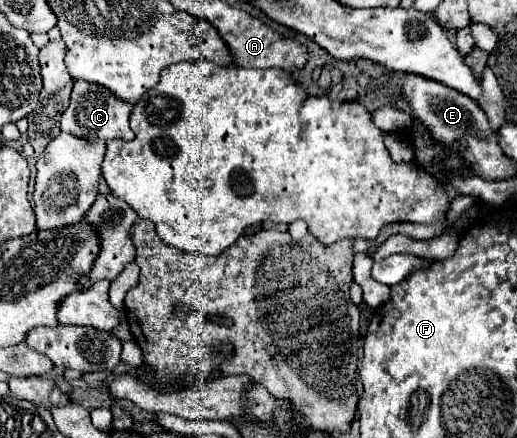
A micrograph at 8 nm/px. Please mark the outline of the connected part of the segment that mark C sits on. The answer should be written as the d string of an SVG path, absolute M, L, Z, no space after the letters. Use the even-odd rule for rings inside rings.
M75 81L69 107L65 109L65 113L61 117L61 131L73 133L75 137L85 137L85 141L105 141L105 143L113 141L113 139L133 141L135 135L129 127L131 109L133 109L133 105L119 101L105 87L91 85L85 81Z

